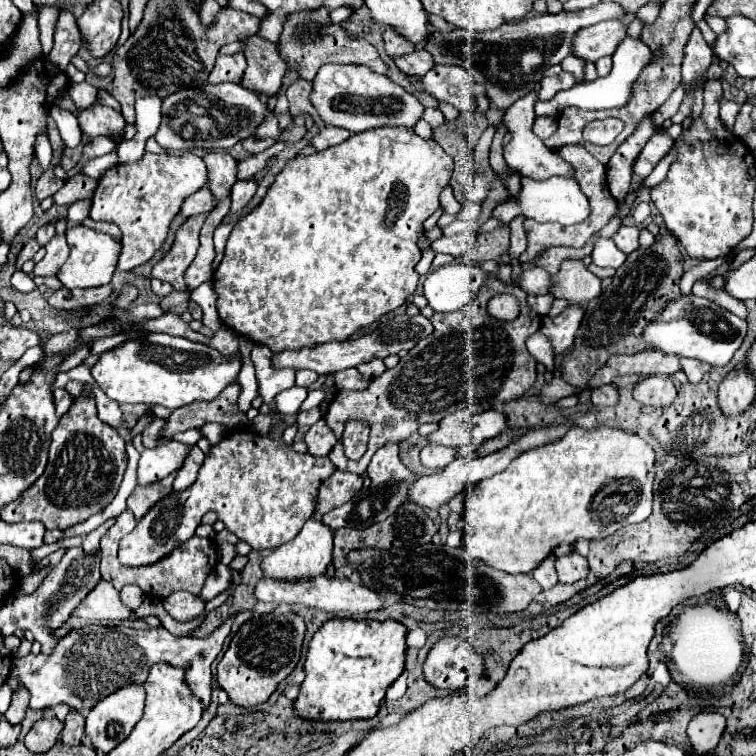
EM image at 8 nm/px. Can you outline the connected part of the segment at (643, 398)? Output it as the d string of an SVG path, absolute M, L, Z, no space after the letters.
M647 376L635 384L633 396L645 406L667 408L673 404L677 396L677 388L675 382L667 376Z

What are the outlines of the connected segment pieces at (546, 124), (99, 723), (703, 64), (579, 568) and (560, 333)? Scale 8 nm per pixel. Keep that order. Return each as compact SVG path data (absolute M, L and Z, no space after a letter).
M537 116L533 124L533 134L537 134L541 140L549 138L557 130L557 120L553 116Z
M129 684L95 704L95 708L91 708L91 712L85 718L85 732L91 740L91 746L101 754L109 754L117 744L121 744L125 736L131 734L131 728L135 728L137 720L143 716L143 704L145 688L141 684Z
M695 26L689 38L689 50L685 50L683 56L683 82L687 84L685 90L689 90L693 80L710 67L711 60L713 60L713 52L709 44L703 40L701 30Z
M571 552L569 556L557 558L555 568L557 568L557 574L559 574L559 582L565 582L565 584L573 584L577 580L583 580L589 574L587 558L579 556L577 552Z
M569 306L557 318L543 318L541 332L551 340L553 354L563 354L567 348L573 346L581 318L583 318L583 310L579 306Z

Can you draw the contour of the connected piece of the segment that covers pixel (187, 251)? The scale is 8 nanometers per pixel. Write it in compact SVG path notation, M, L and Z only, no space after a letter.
M207 214L201 216L191 216L177 232L175 244L171 252L159 260L153 268L153 278L161 278L163 282L168 282L174 290L188 291L184 280L185 270L193 262L197 248L199 248L199 230L205 222Z

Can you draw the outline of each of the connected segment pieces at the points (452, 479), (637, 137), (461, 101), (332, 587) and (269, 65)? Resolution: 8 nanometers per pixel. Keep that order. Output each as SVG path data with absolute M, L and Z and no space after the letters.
M557 426L557 428L537 428L537 430L529 430L525 436L517 438L515 442L511 442L509 446L493 452L493 454L487 454L487 456L479 456L479 458L460 457L451 462L447 468L443 468L441 472L435 472L435 474L427 474L427 476L421 476L415 480L415 484L411 484L411 488L407 490L407 502L411 504L417 504L417 506L425 506L425 508L439 508L443 504L447 504L455 494L463 492L465 484L475 484L491 474L497 474L501 470L505 470L509 466L509 462L513 458L517 458L519 454L523 454L525 450L529 448L537 448L537 446L543 446L543 444L549 444L549 442L555 442L559 440L565 432L569 430L569 426Z
M645 116L635 132L617 148L617 152L611 156L607 164L607 186L615 200L623 200L625 194L631 188L631 176L633 176L633 160L639 156L639 152L645 148L647 140L655 134L655 124L651 116Z
M435 66L423 76L423 90L437 102L447 102L459 112L475 108L473 80L459 66Z
M317 576L313 580L301 580L301 582L275 582L269 578L263 578L255 586L255 596L261 602L287 602L287 604L303 604L309 608L325 610L325 612L343 612L349 616L361 616L365 612L375 612L383 608L383 600L377 592L369 590L367 586L347 580L347 578L335 578L329 580L327 576Z
M257 35L241 41L247 58L247 70L241 78L241 86L253 92L259 92L267 98L275 96L283 86L283 76L287 64L279 56L279 48L273 42L267 42Z

